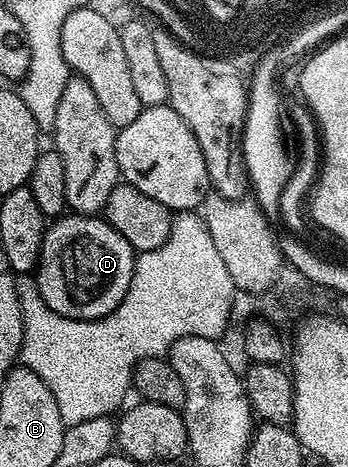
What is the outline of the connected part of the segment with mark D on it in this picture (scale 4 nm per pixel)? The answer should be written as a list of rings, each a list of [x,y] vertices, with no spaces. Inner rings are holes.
[[[64,214],[43,233],[37,283],[45,306],[65,318],[99,320],[107,316],[125,298],[135,269],[134,248],[113,230],[106,219]]]

